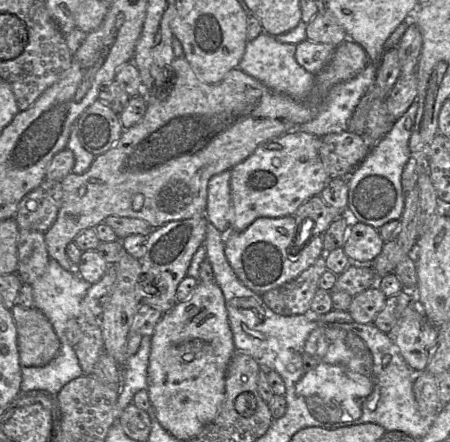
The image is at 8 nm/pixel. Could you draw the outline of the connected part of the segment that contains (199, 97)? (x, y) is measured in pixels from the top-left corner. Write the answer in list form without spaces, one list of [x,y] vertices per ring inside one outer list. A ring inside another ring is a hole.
[[[347,39],[342,42],[340,45],[336,46],[334,54],[330,62],[318,73],[315,75],[315,83],[312,94],[304,100],[294,99],[290,96],[275,92],[262,84],[257,79],[246,74],[239,68],[231,70],[219,83],[209,85],[199,81],[188,63],[188,61],[183,58],[174,58],[170,65],[170,69],[167,71],[167,79],[165,84],[171,81],[170,86],[165,90],[160,90],[158,87],[153,90],[152,93],[146,93],[146,104],[147,109],[144,117],[134,126],[124,129],[119,140],[105,153],[95,157],[89,169],[82,174],[69,173],[65,178],[61,180],[62,184],[62,202],[59,208],[57,218],[53,225],[44,233],[44,241],[47,247],[49,257],[56,260],[61,267],[67,271],[76,271],[76,266],[71,263],[67,254],[66,246],[74,241],[76,236],[87,228],[95,228],[100,223],[103,223],[105,218],[108,216],[120,216],[120,217],[129,217],[142,219],[149,223],[153,228],[159,228],[165,225],[168,222],[190,219],[193,217],[203,217],[206,214],[207,207],[207,197],[208,197],[208,183],[210,179],[219,173],[222,173],[227,170],[232,170],[236,165],[246,160],[258,146],[264,142],[289,133],[293,130],[296,130],[300,125],[311,121],[318,113],[321,108],[322,102],[329,92],[329,90],[342,82],[350,80],[358,75],[369,63],[369,58],[364,49],[354,42],[351,39]]]

